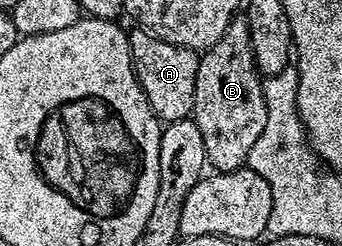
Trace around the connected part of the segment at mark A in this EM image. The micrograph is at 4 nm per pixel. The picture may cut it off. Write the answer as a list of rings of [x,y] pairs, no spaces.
[[[136,28],[136,31],[133,29],[128,35],[128,43],[132,49],[132,67],[136,69],[136,78],[157,119],[170,123],[189,117],[194,104],[196,73],[200,63],[197,51],[164,42],[143,28]]]

